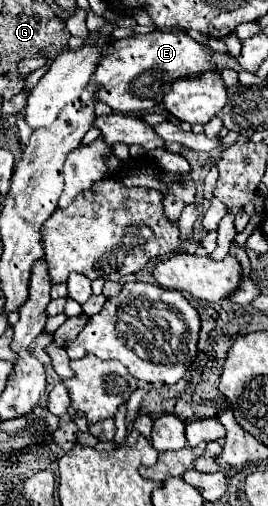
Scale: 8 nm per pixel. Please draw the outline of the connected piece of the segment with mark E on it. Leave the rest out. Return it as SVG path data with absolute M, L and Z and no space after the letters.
M150 32L134 34L116 40L104 60L92 74L94 82L102 84L100 100L116 112L152 110L162 104L162 98L172 90L172 84L180 78L200 78L206 72L220 72L216 64L216 52L190 38L186 32Z

